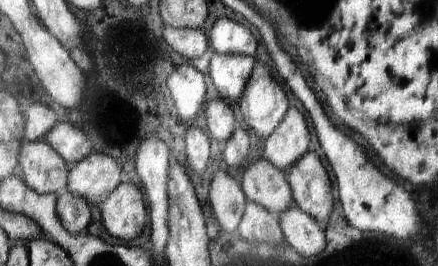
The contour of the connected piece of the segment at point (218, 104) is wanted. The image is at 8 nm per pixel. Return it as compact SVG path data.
M221 97L205 103L207 129L214 141L225 145L235 129L233 110Z

